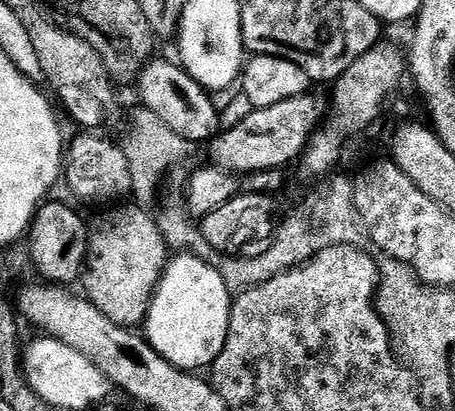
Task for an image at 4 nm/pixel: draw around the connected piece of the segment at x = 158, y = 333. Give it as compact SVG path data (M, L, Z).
M176 254L162 271L149 303L148 317L143 324L146 339L168 363L182 371L206 370L226 344L233 300L231 288L217 270L194 255Z

